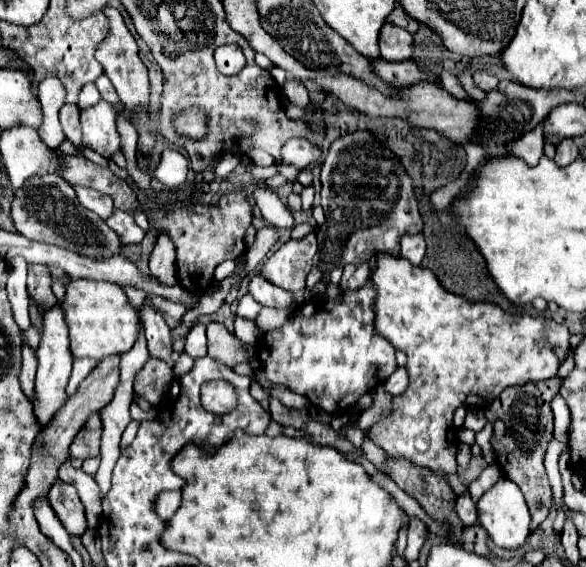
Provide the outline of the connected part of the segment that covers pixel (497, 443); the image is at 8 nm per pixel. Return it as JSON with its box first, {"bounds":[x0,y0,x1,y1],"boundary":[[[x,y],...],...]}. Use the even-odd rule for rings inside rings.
{"bounds":[485,378,561,532],"boundary":[[[549,378],[543,382],[529,382],[525,386],[511,386],[501,392],[499,398],[495,398],[485,408],[485,418],[493,424],[495,420],[503,420],[505,424],[505,436],[503,438],[491,438],[491,446],[495,452],[495,460],[503,472],[503,476],[511,482],[515,482],[531,510],[531,532],[537,530],[537,526],[547,518],[551,510],[551,486],[547,480],[547,472],[543,466],[543,456],[547,450],[549,440],[553,438],[553,412],[551,412],[551,400],[559,392],[561,380]],[[541,500],[541,506],[535,506],[535,502]]]}

